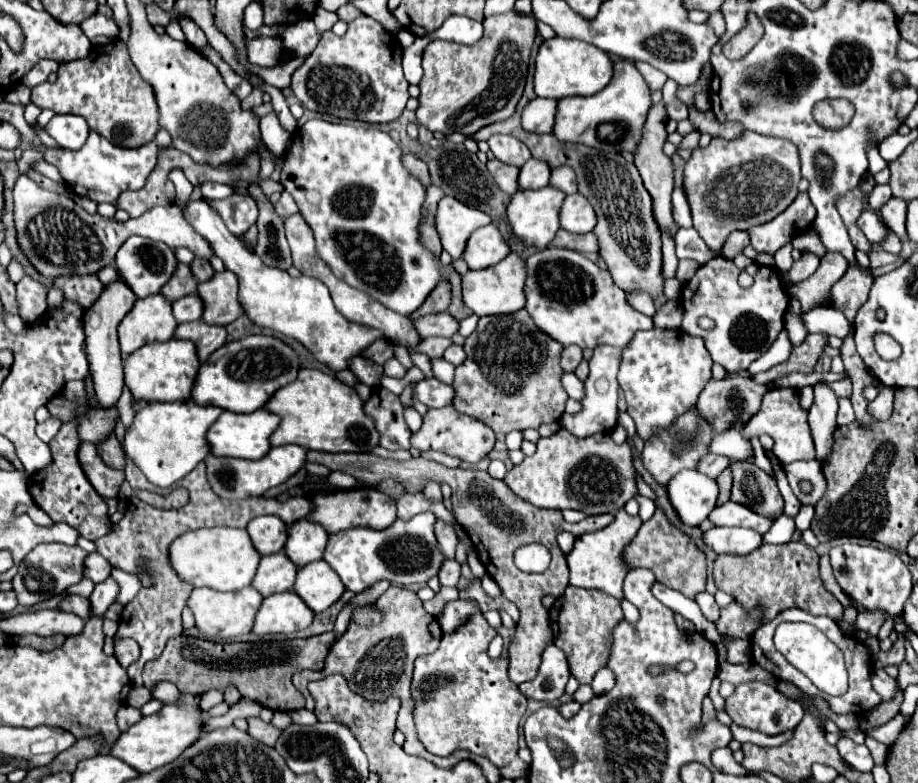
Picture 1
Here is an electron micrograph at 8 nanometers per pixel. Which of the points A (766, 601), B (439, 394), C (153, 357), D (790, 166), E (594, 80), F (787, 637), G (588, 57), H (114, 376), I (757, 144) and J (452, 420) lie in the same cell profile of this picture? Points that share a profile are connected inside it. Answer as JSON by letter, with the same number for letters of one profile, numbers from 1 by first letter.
{"A":1,"B":2,"C":3,"D":4,"E":5,"F":6,"G":5,"H":7,"I":4,"J":8}

